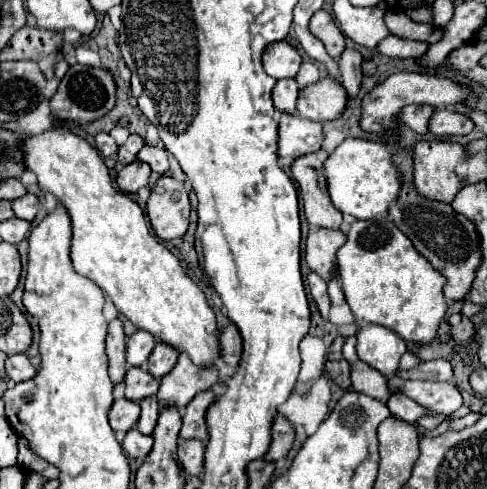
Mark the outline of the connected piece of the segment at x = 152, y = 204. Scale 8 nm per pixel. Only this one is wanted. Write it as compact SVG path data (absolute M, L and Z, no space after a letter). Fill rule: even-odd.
M162 176L148 198L146 214L160 240L170 242L182 238L190 218L190 200L184 182Z

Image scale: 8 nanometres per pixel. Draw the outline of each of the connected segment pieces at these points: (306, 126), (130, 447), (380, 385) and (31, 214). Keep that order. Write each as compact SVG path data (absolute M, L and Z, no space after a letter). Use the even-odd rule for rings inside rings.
M282 114L280 116L280 142L278 142L278 156L298 158L310 152L316 152L322 146L322 124L304 120L296 114Z
M132 428L132 430L124 436L122 448L124 448L132 458L142 460L142 458L150 452L152 444L154 444L152 436L144 436L144 434L142 434L142 432L138 432L136 428Z
M356 336L352 338L346 338L346 344L344 344L344 358L348 360L352 372L350 372L350 378L352 378L352 388L358 390L358 392L364 392L368 396L378 396L382 398L384 402L388 400L390 392L386 388L386 382L384 382L384 376L380 372L376 372L374 368L370 368L368 364L360 362L358 356L356 356Z
M26 194L20 200L12 202L12 210L14 210L16 218L32 222L36 218L36 214L38 214L38 198L34 194Z

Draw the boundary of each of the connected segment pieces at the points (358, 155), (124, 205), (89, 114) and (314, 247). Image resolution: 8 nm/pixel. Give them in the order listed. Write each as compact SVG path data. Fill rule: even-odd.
M346 138L324 162L324 172L332 204L342 214L350 214L356 220L370 220L376 214L386 212L400 190L400 176L390 162L390 150L374 140Z
M56 124L56 126L52 126L50 130L46 130L46 132L42 132L42 134L24 138L24 140L20 142L20 146L22 146L22 152L24 152L24 166L26 166L26 170L32 170L32 172L38 176L38 186L40 186L40 190L52 194L52 196L58 200L58 204L66 208L66 212L68 212L68 216L70 216L70 222L72 222L70 260L72 260L74 270L80 272L82 276L94 280L94 284L98 284L98 286L110 296L110 300L114 302L114 306L116 306L132 324L136 324L138 328L146 330L146 332L150 332L150 334L154 334L154 336L160 336L162 342L166 342L166 344L170 344L170 346L174 346L174 348L178 348L178 350L188 352L188 356L192 358L192 362L194 362L196 366L212 366L214 360L220 356L220 344L218 344L218 336L214 334L214 330L216 330L216 318L214 318L212 308L210 308L208 302L206 302L204 292L186 276L186 272L184 272L182 266L180 266L180 260L178 260L172 252L168 252L168 250L164 248L164 244L162 244L160 240L156 240L156 238L148 232L148 226L146 226L146 220L144 220L144 214L142 214L140 206L138 206L134 200L130 200L126 194L114 190L112 180L110 180L110 174L108 174L108 168L106 168L106 164L102 162L100 154L98 154L84 138L76 136L68 126L62 126L62 124Z
M74 64L68 68L66 76L62 78L58 92L50 100L52 114L62 122L78 122L90 124L102 116L106 116L116 106L116 80L106 68L92 68Z
M314 228L308 234L306 240L306 262L312 272L320 274L324 280L328 280L336 266L336 252L346 242L346 236L342 230L330 230L330 228Z

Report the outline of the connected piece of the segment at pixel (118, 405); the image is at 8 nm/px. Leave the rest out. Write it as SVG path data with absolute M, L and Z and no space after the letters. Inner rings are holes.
M118 398L114 400L112 408L110 408L110 426L116 432L128 432L140 416L140 404L126 400L126 398Z

